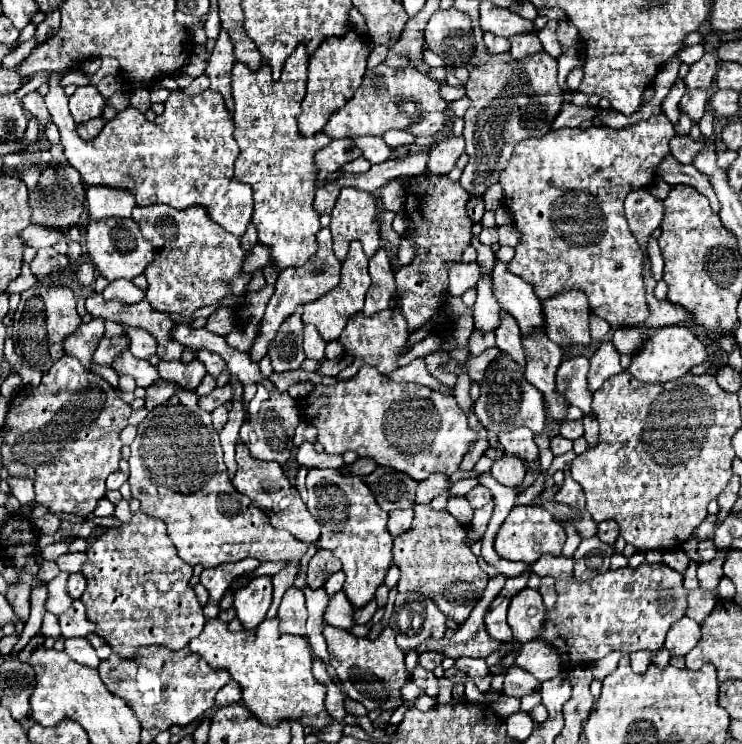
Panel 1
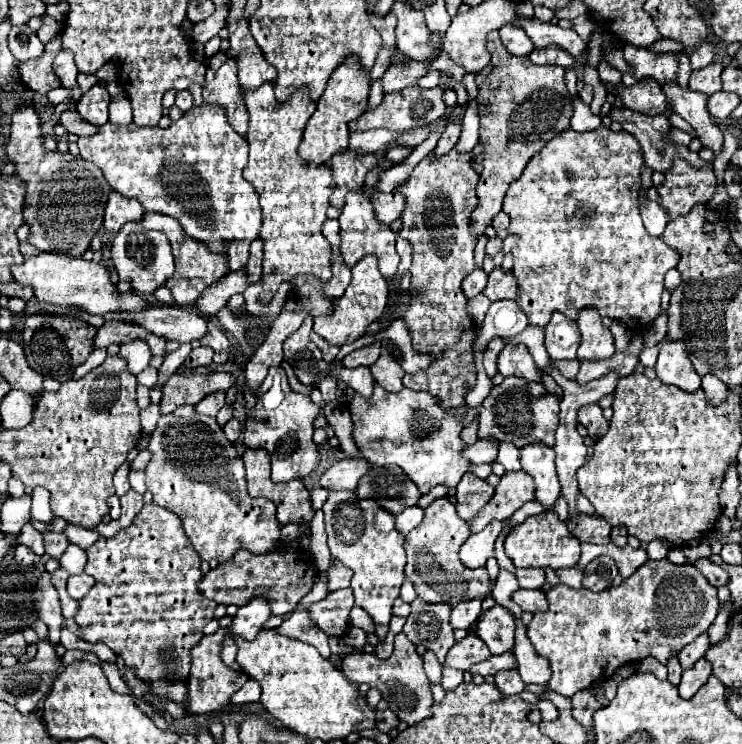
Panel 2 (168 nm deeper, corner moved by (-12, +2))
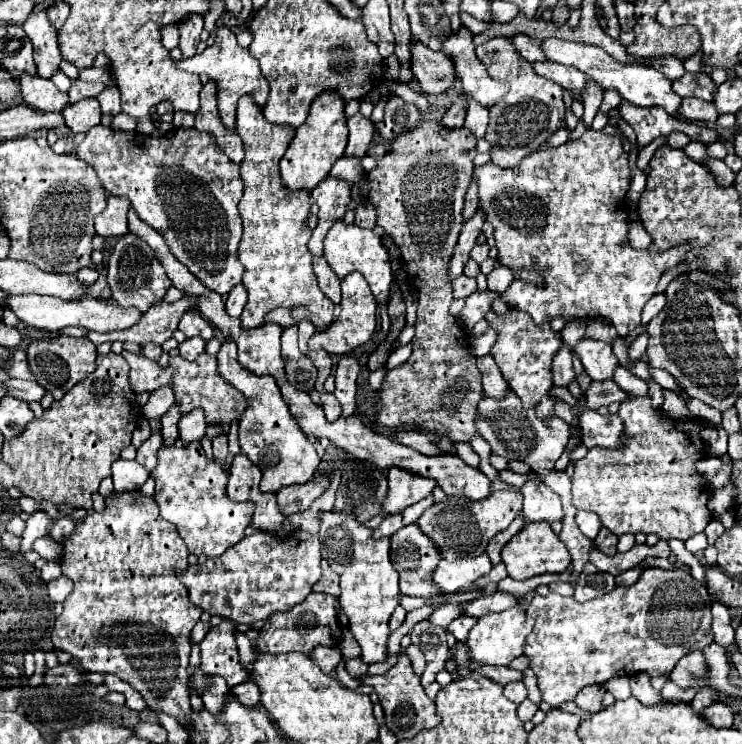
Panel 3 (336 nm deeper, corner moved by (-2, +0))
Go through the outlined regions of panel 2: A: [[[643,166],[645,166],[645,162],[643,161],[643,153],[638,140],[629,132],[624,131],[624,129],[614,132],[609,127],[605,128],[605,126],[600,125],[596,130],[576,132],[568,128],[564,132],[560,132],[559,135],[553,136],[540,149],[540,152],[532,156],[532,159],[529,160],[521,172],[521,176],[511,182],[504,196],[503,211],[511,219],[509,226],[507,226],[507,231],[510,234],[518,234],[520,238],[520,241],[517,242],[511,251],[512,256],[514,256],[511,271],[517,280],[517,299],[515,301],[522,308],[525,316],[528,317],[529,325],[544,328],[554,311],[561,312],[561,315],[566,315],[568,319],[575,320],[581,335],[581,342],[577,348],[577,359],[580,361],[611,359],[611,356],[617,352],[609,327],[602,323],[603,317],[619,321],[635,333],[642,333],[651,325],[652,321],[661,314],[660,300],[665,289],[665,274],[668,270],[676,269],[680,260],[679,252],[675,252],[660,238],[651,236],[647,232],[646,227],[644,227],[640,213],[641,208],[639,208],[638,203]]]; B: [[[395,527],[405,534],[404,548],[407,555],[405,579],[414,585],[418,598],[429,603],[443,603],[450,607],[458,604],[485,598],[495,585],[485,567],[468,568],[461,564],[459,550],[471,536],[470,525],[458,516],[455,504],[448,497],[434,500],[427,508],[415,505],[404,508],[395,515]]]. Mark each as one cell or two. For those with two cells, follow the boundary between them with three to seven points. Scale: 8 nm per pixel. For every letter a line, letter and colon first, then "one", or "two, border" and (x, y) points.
A: two, border (602, 317), (594, 307), (589, 306), (584, 307), (575, 317), (575, 320)
B: two, border (425, 509), (420, 523), (405, 535)

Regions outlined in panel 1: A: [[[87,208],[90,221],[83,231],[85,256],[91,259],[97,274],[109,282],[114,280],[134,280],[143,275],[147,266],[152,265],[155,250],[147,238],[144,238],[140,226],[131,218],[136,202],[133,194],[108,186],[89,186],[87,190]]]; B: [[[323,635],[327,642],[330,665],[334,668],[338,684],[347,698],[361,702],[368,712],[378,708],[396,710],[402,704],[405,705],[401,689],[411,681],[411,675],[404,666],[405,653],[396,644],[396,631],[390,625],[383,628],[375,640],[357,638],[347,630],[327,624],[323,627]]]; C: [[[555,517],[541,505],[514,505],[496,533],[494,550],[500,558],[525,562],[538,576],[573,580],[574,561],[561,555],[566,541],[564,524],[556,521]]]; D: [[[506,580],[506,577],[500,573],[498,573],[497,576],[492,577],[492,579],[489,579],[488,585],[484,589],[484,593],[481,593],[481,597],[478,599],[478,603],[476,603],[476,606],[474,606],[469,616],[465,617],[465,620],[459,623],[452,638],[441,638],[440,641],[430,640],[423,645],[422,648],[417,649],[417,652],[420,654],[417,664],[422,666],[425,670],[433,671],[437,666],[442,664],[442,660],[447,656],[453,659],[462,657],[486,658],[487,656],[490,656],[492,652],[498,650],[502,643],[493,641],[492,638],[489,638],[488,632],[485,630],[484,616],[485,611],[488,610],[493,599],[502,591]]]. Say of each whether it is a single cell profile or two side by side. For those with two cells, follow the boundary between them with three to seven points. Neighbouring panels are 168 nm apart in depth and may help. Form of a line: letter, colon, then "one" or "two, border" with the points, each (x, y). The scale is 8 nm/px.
A: two, border (130, 217), (110, 217), (90, 219)
B: one
C: two, border (561, 555), (553, 556), (545, 553), (529, 565)
D: two, border (419, 653), (421, 651), (433, 650), (446, 656)

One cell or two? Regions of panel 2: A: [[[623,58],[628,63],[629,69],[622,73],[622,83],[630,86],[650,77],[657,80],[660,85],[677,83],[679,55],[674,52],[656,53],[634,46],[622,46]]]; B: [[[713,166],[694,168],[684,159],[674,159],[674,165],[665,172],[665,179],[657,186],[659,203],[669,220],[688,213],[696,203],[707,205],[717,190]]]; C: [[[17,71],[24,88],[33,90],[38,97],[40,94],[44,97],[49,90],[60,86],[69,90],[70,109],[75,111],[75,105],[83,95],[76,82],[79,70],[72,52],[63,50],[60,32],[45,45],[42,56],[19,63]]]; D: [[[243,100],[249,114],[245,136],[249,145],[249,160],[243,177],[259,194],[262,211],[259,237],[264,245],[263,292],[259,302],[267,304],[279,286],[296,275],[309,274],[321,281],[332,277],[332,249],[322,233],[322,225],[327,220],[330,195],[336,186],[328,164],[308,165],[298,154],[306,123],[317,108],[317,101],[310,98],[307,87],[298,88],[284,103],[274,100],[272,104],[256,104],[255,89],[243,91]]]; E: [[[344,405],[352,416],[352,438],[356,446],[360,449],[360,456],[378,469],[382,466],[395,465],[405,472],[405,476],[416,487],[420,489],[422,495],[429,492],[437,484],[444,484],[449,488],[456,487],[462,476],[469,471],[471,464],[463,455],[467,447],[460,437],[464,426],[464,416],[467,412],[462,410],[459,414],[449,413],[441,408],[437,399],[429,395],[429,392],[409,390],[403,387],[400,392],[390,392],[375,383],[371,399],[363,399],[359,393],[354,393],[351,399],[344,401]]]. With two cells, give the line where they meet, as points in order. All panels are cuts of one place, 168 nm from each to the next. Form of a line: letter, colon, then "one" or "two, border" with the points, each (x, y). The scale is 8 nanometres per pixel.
A: one
B: one
C: two, border (62, 48), (53, 58), (52, 63), (53, 71), (61, 85)
D: one
E: one

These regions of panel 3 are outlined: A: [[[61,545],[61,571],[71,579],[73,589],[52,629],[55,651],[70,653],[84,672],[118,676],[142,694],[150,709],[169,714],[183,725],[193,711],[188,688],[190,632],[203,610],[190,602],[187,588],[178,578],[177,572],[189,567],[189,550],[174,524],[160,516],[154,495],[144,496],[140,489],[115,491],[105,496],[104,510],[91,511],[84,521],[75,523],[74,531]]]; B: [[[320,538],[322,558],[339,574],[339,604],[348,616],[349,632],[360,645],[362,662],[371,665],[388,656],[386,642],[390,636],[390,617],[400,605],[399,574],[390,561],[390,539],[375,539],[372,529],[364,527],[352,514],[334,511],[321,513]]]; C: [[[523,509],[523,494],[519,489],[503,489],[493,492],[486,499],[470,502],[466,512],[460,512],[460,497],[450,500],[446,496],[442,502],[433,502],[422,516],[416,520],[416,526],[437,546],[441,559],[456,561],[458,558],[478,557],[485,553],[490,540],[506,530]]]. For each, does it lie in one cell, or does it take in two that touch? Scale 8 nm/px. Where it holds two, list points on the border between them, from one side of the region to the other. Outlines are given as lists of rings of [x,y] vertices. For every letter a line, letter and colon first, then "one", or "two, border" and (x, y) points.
A: one
B: one
C: one

